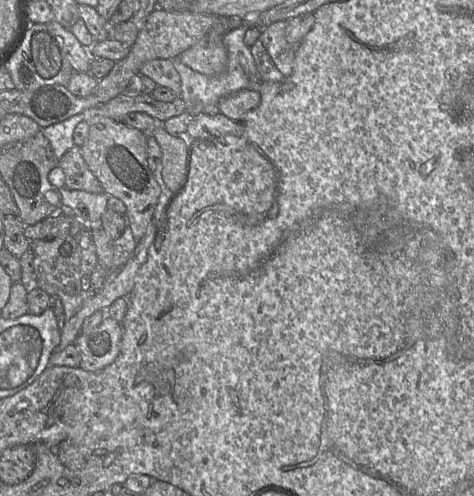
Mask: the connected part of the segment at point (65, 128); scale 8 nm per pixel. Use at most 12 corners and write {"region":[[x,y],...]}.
{"region":[[90,108],[42,128],[58,159],[75,146],[77,124],[96,115]]}

